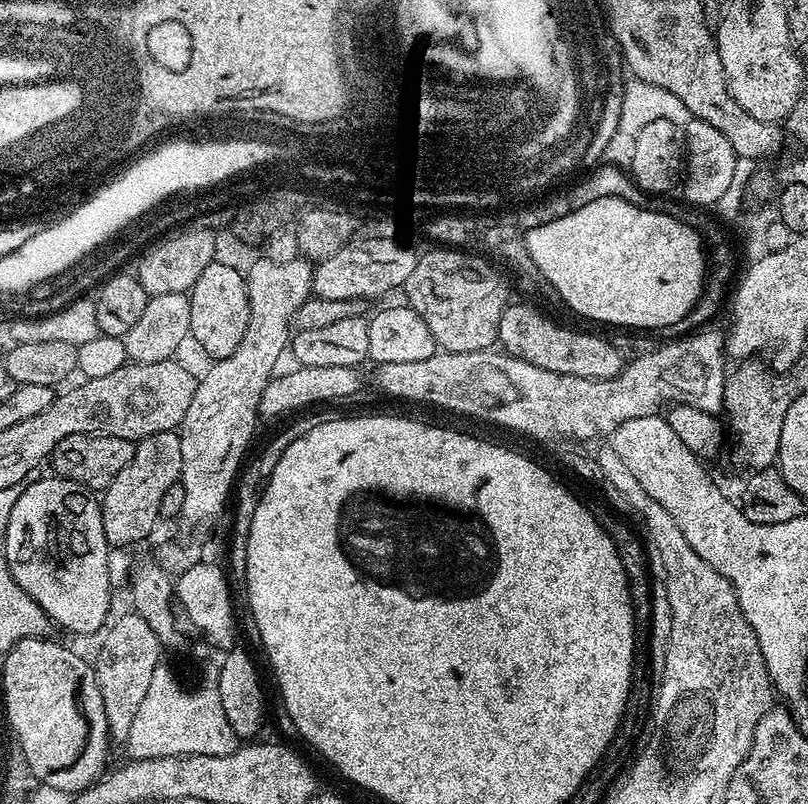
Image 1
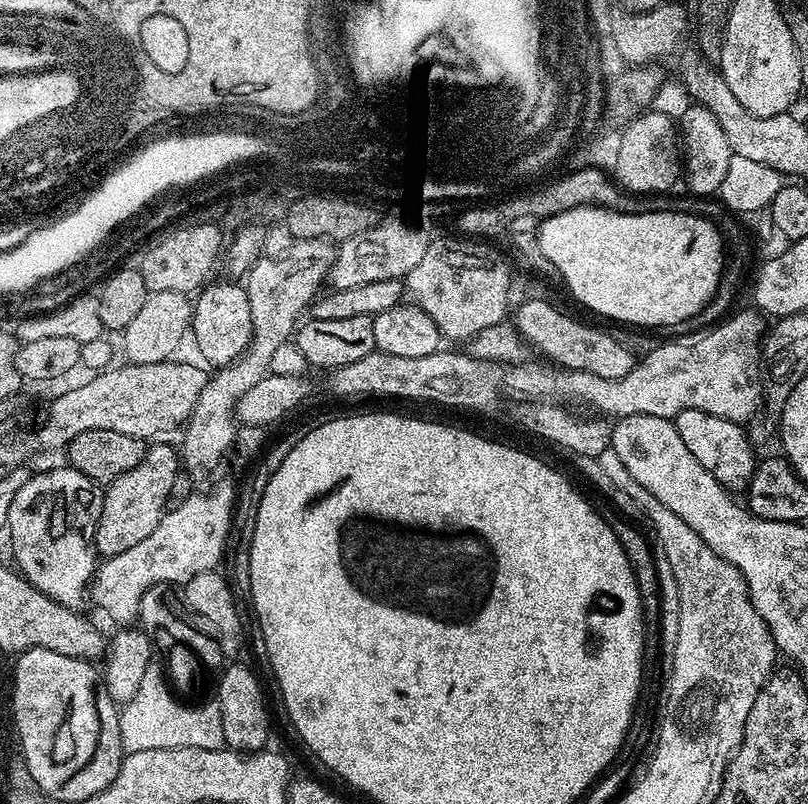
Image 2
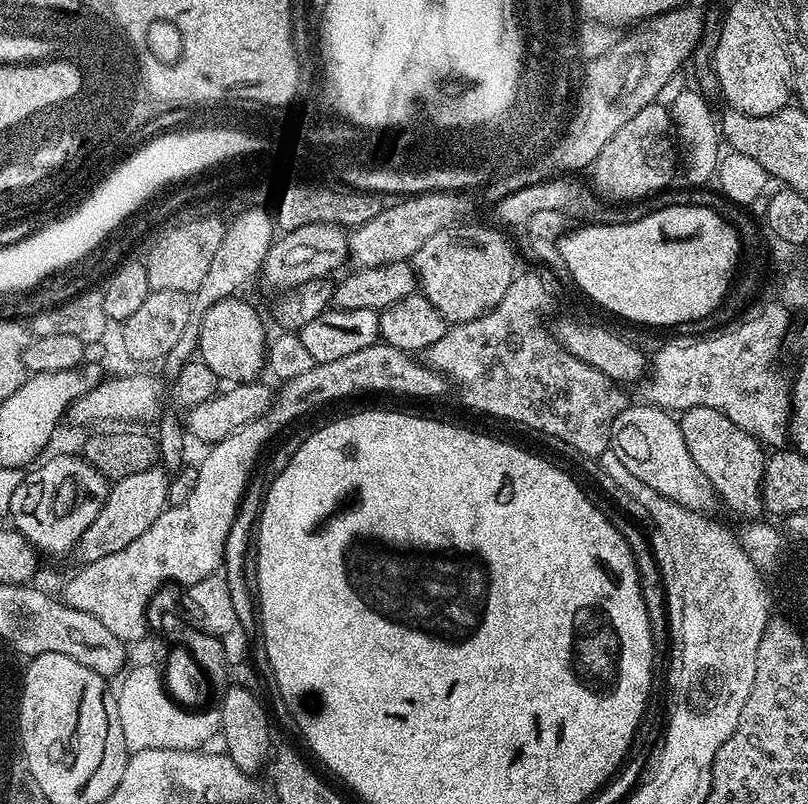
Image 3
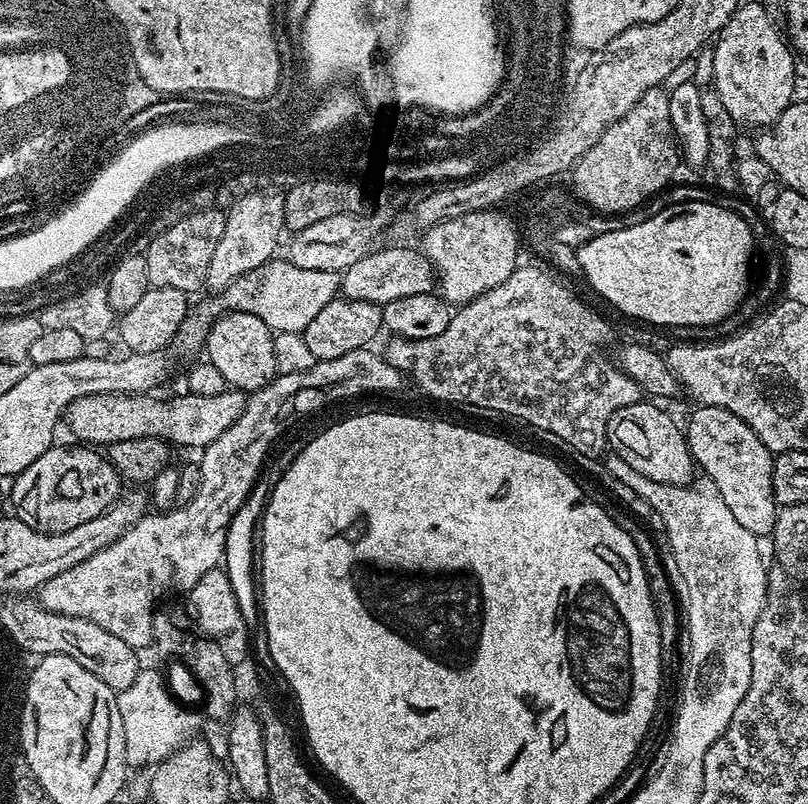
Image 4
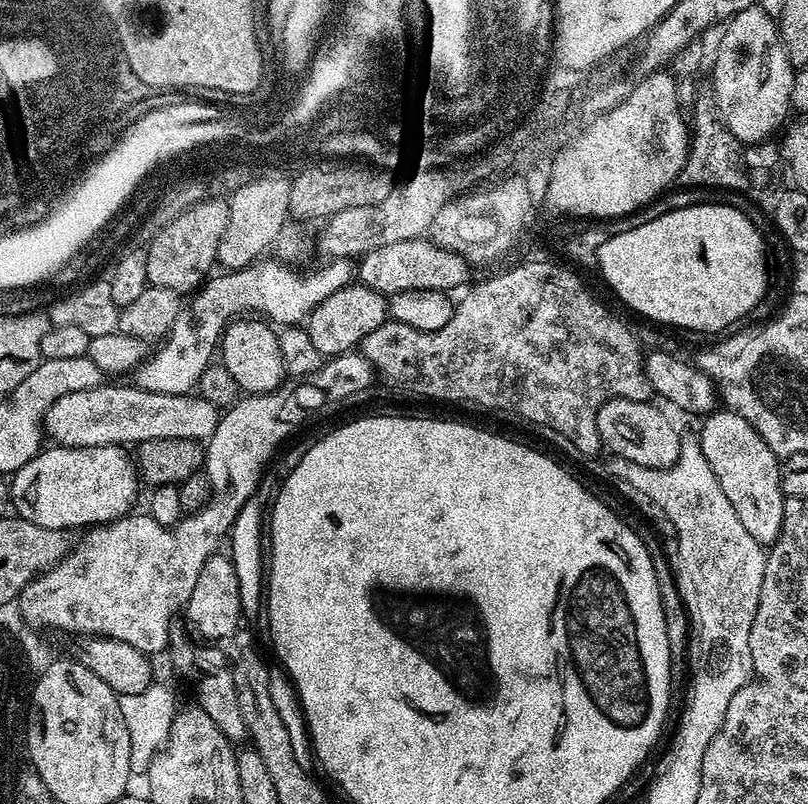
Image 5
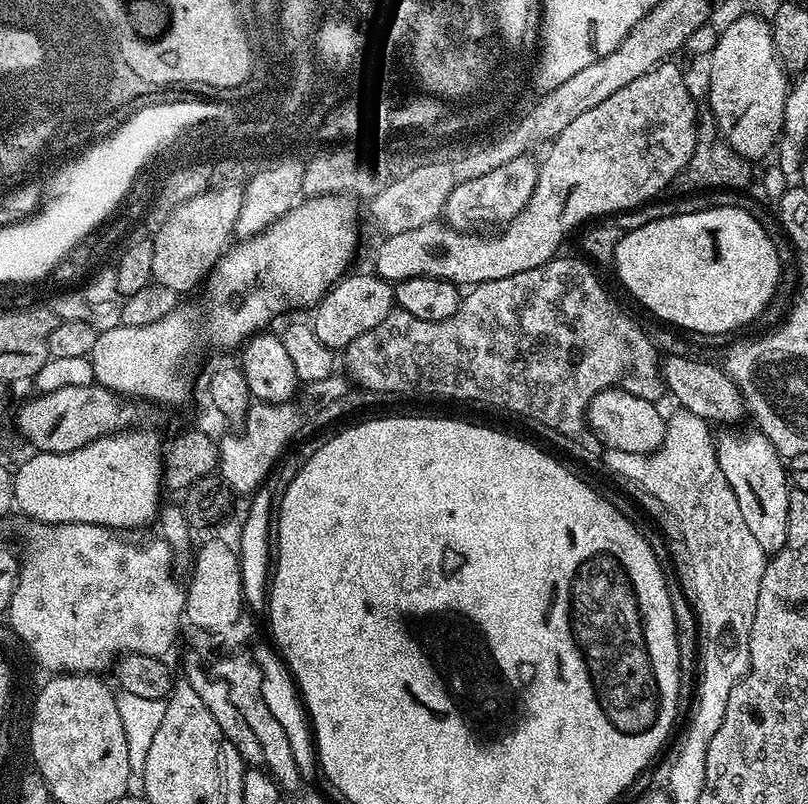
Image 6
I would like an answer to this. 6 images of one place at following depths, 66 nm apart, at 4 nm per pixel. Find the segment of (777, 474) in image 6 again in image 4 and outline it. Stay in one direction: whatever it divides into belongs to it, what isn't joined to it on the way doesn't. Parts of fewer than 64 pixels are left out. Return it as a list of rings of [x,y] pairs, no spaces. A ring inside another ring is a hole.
[[[709,404],[696,406],[696,409],[693,410],[692,417],[689,418],[688,424],[686,423],[686,435],[693,461],[699,467],[700,464],[704,467],[703,475],[711,480],[713,486],[718,490],[718,494],[722,494],[722,502],[726,502],[726,506],[730,506],[730,514],[734,514],[738,523],[744,529],[750,530],[750,534],[754,534],[757,538],[771,537],[778,511],[772,485],[774,453],[766,447],[762,438],[758,438],[758,434],[754,434],[754,430],[750,430],[750,426],[746,426],[746,422],[742,422],[742,418],[738,418],[738,414]]]

